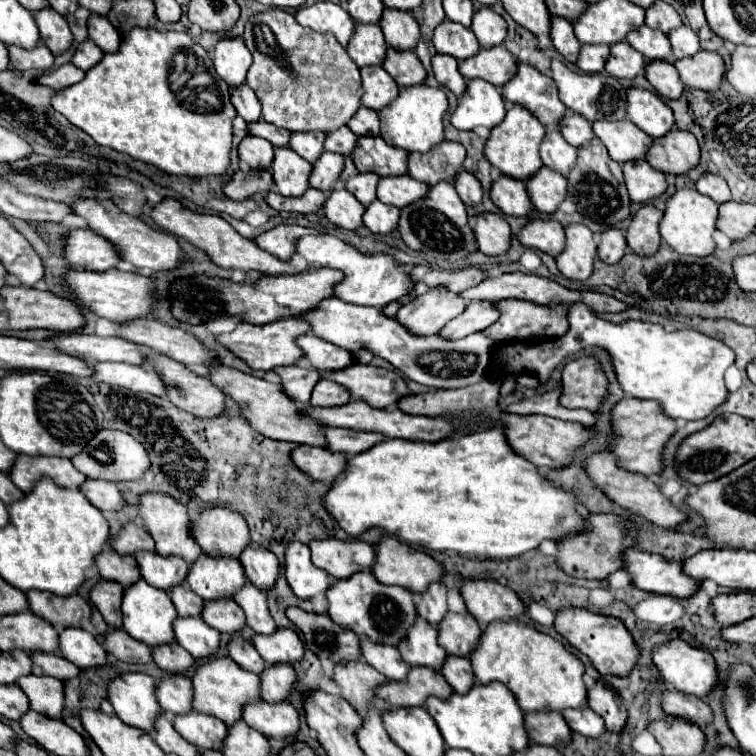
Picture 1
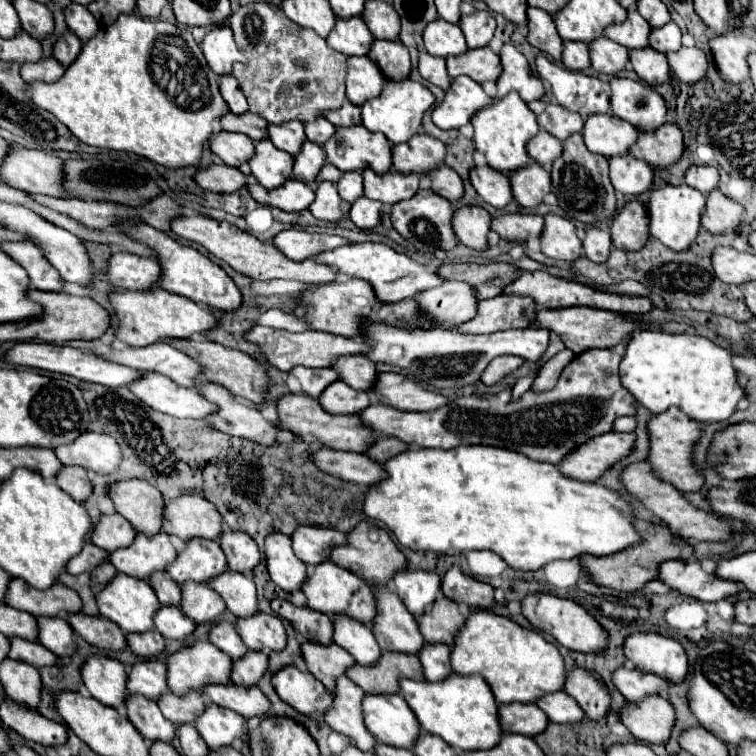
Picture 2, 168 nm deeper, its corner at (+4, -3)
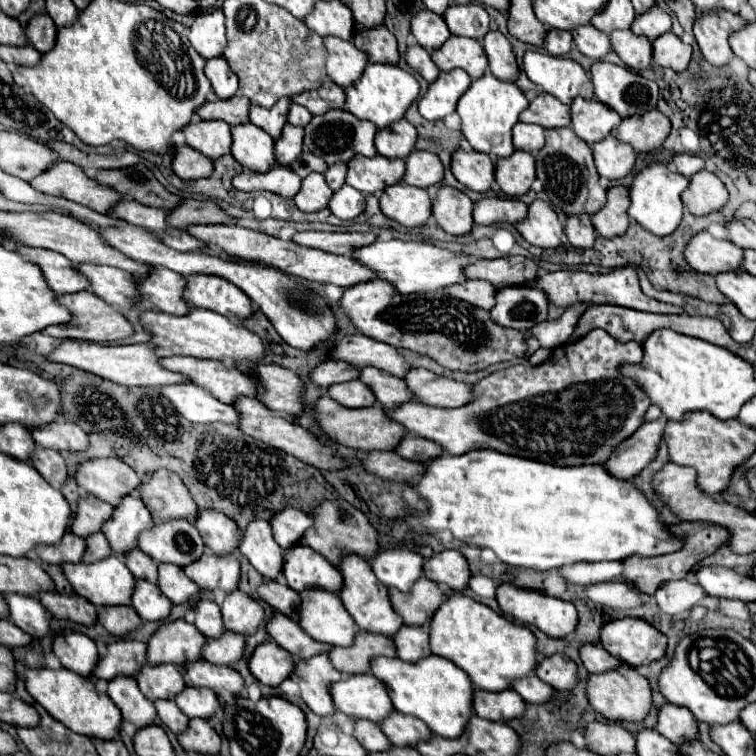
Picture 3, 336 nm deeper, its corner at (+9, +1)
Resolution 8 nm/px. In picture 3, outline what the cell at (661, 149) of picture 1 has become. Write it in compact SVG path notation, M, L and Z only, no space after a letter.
M653 109L643 115L625 117L621 125L611 131L611 135L623 143L629 143L637 153L649 153L663 145L669 131L671 121L661 111Z

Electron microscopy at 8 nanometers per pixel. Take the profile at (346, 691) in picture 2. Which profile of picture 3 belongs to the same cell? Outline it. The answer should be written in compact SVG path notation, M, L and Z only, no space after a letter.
M317 653L309 659L295 659L295 669L289 677L301 689L303 701L317 715L331 715L335 711L335 703L327 693L327 683L343 679L339 671L333 669L327 653Z

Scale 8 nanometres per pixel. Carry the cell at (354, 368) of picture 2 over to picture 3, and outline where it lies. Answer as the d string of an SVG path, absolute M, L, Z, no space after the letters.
M365 367L365 369L361 369L359 379L373 389L377 401L385 409L395 409L397 405L403 405L403 403L409 403L415 399L413 393L409 391L407 383L403 379L389 375L387 371L381 371L375 367Z

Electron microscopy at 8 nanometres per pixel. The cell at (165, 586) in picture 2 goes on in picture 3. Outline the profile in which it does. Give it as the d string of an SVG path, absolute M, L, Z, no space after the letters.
M131 549L131 551L127 551L123 557L125 557L125 563L127 563L129 571L131 571L137 579L143 577L143 579L155 583L157 563L151 561L151 557L147 557L141 549Z

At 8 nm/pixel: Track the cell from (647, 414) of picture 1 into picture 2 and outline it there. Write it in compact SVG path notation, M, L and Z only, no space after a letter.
M670 407L664 413L652 415L652 419L648 421L648 435L650 435L650 453L646 461L652 465L652 473L662 481L668 481L670 485L674 485L680 493L698 491L704 483L704 477L690 463L692 445L700 437L698 423L688 419L684 413L680 413L680 409Z

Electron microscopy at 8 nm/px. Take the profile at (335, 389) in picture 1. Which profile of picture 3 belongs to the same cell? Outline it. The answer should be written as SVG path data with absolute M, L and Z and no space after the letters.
M347 381L347 383L339 383L339 385L331 385L329 397L351 409L353 407L369 407L377 401L375 395L371 393L371 389L361 381Z

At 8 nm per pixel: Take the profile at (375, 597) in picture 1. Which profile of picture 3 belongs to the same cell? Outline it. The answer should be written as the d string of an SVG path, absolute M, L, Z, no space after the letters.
M303 543L293 545L291 549L285 551L283 577L287 579L287 585L297 593L301 593L303 589L317 589L317 587L337 593L341 587L337 567Z

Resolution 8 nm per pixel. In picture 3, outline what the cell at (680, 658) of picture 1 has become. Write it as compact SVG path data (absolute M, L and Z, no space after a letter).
M615 619L601 627L599 643L617 657L621 663L631 667L647 665L661 659L667 649L667 637L643 619Z

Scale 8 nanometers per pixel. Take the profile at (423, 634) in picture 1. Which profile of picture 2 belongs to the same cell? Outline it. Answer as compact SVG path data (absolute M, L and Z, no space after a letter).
M374 587L378 599L378 621L372 625L372 633L384 651L396 653L420 653L426 645L418 621L408 613L406 605L394 593L386 593L382 587Z

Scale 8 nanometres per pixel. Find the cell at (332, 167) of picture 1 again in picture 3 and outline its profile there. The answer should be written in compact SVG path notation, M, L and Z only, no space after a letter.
M285 125L281 137L275 139L275 161L279 165L291 165L303 153L303 127Z

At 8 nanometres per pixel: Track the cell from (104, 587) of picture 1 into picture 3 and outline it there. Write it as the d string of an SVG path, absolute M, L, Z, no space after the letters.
M101 531L91 533L85 541L87 541L87 549L83 555L83 563L95 563L95 561L101 561L111 555L111 545Z

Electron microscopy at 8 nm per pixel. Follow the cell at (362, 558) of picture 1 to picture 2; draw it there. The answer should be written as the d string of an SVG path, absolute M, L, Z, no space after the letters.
M300 527L296 535L292 535L292 547L298 559L306 565L320 565L330 561L330 553L334 547L348 545L346 535L336 529L316 529L316 527Z

